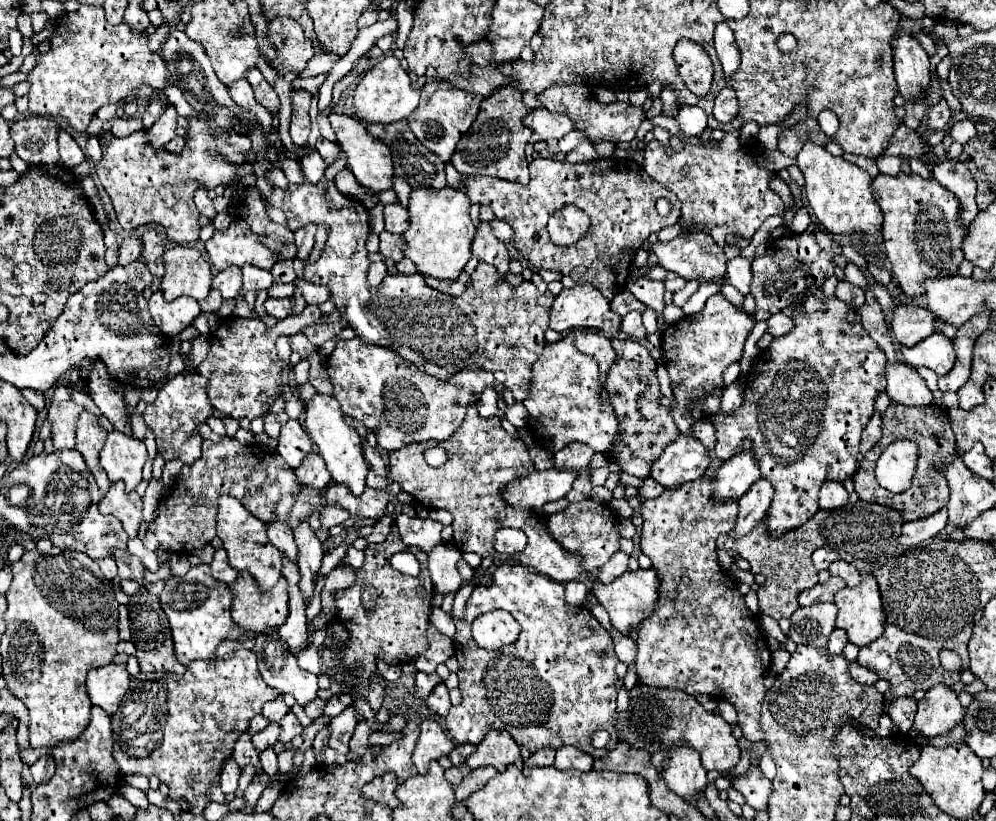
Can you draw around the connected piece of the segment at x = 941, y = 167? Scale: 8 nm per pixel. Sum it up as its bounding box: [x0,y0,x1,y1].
[933,160,979,228]

